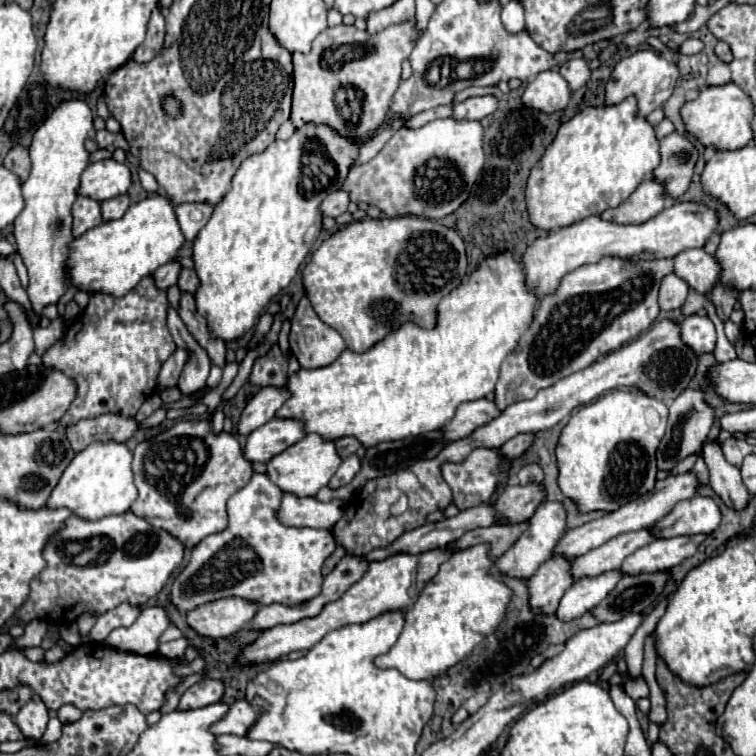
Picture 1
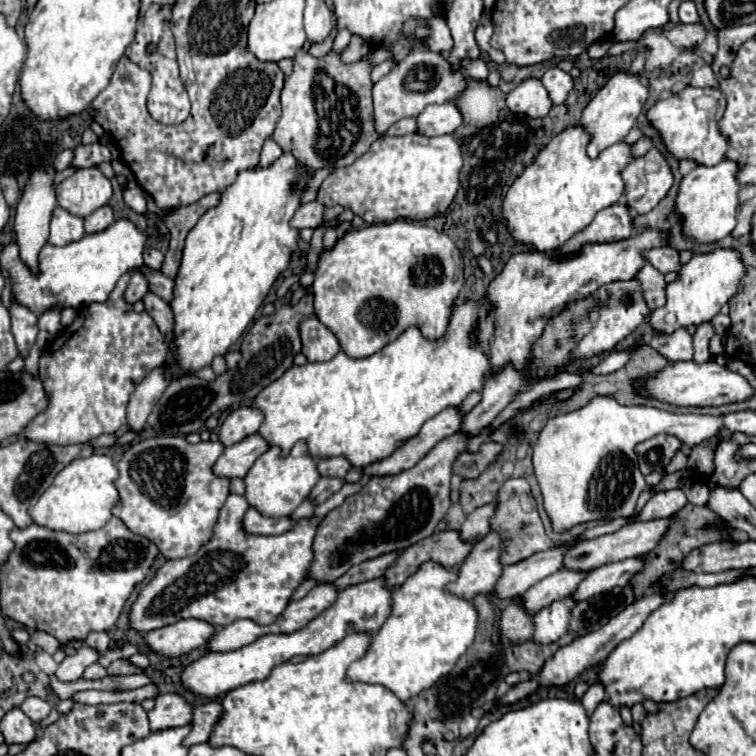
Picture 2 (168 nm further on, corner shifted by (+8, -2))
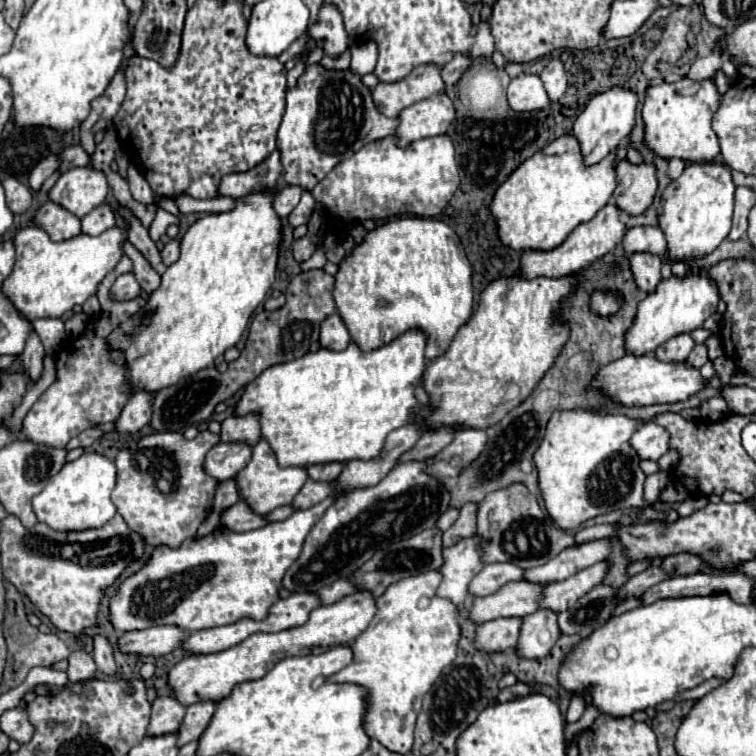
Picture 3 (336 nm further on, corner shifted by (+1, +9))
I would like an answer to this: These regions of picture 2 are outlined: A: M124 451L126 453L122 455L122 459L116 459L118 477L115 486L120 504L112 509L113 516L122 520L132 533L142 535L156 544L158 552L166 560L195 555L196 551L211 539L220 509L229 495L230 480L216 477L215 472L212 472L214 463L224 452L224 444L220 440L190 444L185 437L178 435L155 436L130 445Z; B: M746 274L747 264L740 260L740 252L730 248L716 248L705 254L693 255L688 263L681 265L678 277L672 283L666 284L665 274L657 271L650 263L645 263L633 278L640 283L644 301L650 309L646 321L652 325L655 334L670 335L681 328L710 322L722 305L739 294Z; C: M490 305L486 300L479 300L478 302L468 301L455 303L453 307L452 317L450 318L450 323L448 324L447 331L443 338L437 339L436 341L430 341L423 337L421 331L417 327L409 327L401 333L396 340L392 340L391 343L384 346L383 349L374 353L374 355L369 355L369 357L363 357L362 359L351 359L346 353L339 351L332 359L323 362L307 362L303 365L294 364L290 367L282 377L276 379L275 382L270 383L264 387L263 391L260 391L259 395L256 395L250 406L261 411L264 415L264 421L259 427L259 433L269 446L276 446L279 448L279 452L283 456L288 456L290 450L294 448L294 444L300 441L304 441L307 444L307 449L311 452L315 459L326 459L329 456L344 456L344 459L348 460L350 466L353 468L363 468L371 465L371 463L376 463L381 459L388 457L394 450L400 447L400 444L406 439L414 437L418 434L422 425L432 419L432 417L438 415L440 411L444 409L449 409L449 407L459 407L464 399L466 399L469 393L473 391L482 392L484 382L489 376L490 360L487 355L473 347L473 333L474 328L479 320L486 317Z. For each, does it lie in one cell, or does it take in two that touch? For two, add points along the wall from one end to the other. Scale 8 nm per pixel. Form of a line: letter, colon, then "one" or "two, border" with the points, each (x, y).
A: one
B: two, border (666, 284), (664, 287), (665, 303), (650, 311)
C: one

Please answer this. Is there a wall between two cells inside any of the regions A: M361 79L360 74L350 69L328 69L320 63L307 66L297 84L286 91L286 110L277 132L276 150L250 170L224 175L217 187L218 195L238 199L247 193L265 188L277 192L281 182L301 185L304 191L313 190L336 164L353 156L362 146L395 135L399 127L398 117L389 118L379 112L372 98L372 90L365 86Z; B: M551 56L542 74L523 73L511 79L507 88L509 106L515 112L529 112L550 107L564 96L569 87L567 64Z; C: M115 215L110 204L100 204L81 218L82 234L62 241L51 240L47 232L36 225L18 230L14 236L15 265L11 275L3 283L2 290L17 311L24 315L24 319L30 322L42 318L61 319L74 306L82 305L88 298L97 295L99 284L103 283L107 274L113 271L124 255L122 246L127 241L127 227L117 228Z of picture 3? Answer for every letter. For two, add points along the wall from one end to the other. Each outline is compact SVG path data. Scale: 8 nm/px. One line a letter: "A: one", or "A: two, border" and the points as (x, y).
A: two, border (276, 149), (279, 151), (280, 163), (283, 168), (281, 181)
B: two, border (538, 75), (546, 94), (552, 102)
C: two, border (115, 226), (113, 225), (97, 235), (82, 234)

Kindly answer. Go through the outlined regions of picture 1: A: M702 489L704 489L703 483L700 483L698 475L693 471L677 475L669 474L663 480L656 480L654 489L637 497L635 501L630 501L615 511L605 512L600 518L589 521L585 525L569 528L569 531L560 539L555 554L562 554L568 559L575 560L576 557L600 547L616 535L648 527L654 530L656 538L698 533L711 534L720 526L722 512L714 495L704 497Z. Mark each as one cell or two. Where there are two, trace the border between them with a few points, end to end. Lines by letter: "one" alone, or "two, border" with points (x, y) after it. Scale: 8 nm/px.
A: two, border (701, 492), (686, 500), (681, 500), (670, 512), (650, 526)

